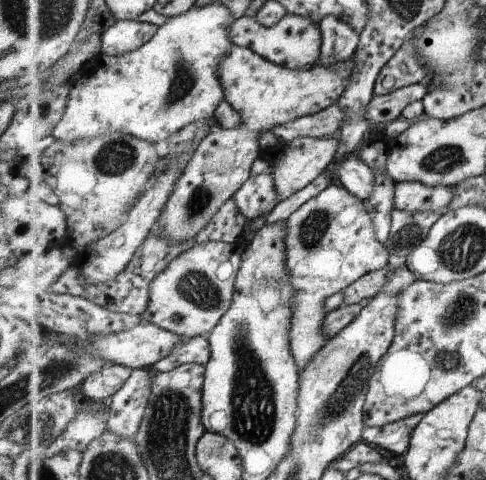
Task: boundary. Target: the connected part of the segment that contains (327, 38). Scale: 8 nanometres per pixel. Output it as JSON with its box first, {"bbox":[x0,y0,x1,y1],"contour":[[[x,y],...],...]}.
{"bbox":[321,14,361,66],"contour":[[[327,14],[321,20],[323,44],[321,45],[321,62],[323,66],[335,66],[339,62],[353,60],[361,42],[360,33],[353,24],[343,16]]]}

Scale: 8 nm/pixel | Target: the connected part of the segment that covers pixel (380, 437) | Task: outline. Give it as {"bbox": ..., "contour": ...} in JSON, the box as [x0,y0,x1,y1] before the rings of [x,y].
{"bbox":[364,415,425,455],"contour":[[[413,415],[382,427],[365,427],[364,441],[395,454],[404,455],[410,447],[412,434],[425,415]]]}

